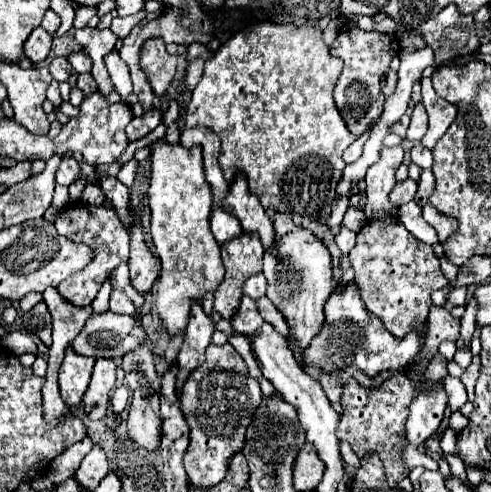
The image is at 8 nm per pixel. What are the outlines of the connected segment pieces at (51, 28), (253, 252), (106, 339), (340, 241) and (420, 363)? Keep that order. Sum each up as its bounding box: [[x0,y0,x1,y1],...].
[[41,8,61,34],[213,232,263,320],[71,312,147,360],[335,226,355,254],[413,306,461,370]]

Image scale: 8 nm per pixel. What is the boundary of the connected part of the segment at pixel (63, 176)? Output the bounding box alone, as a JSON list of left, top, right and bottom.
[57,156,79,186]

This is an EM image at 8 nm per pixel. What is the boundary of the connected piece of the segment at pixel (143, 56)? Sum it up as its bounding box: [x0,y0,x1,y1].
[139,38,177,98]

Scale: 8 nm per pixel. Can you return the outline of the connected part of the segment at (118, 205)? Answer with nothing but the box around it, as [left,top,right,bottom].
[101,176,131,228]

